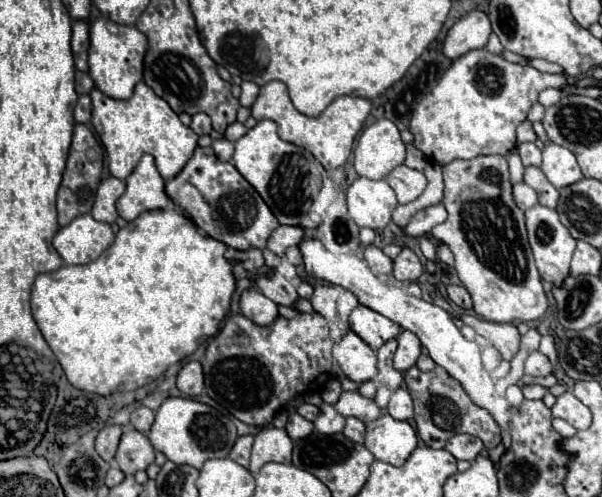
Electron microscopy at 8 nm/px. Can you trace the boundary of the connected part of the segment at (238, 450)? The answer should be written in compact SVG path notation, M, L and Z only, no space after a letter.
M241 435L241 437L237 439L237 443L233 445L233 449L231 449L229 457L231 457L235 463L239 463L239 465L249 467L251 447L253 447L253 435Z

